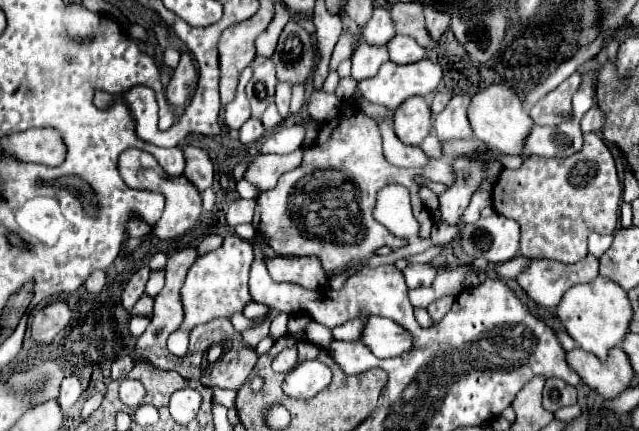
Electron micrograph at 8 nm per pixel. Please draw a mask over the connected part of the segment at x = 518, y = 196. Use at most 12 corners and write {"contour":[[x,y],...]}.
{"contour":[[597,133],[503,169],[493,207],[519,253],[563,263],[613,235],[615,161]]}

